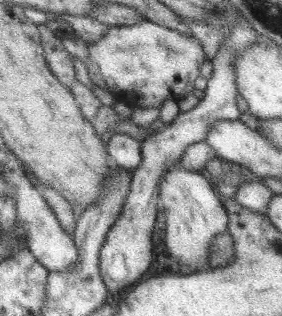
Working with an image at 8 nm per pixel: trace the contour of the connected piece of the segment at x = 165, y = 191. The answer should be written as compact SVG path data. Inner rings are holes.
M180 160L164 174L161 185L161 203L164 216L166 217L165 244L178 263L182 266L196 266L198 270L204 271L210 266L212 259L212 245L216 237L220 237L229 231L230 215L224 205L219 193L215 190L212 178L205 173L195 172L182 167Z

